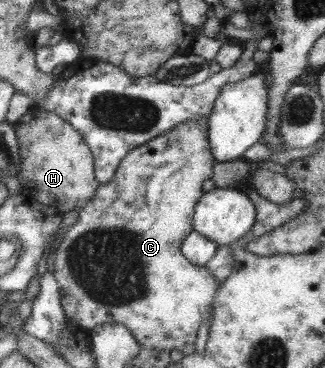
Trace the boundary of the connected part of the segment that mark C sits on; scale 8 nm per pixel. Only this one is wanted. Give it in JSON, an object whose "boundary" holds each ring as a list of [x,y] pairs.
{"boundary":[[[207,118],[190,120],[181,122],[171,131],[160,133],[158,137],[151,138],[143,145],[136,149],[132,149],[127,153],[123,160],[119,163],[119,169],[115,172],[115,177],[107,184],[99,184],[96,193],[92,195],[91,201],[86,203],[86,207],[78,211],[78,218],[70,228],[63,234],[62,241],[54,252],[53,277],[59,285],[59,293],[62,297],[60,306],[67,316],[67,319],[75,320],[80,326],[92,329],[96,326],[104,324],[123,324],[131,331],[132,336],[143,348],[153,348],[154,350],[180,350],[184,344],[192,344],[196,340],[196,332],[198,326],[208,320],[212,316],[212,299],[215,298],[216,290],[219,290],[219,285],[222,283],[218,279],[209,274],[206,267],[196,266],[195,263],[188,262],[184,258],[181,251],[183,241],[190,235],[192,230],[192,208],[195,208],[196,203],[202,197],[202,182],[210,179],[210,174],[214,170],[215,158],[212,158],[211,152],[208,152],[209,142],[206,142],[206,121]]]}

